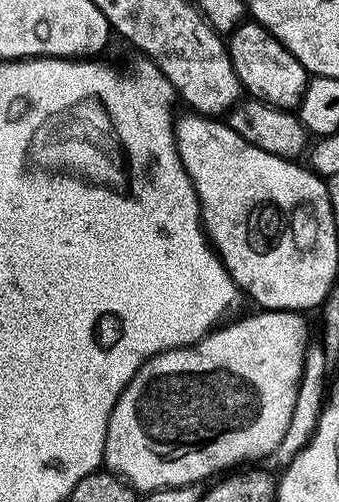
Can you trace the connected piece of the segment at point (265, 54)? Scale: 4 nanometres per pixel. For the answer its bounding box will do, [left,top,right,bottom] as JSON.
[226,18,310,109]

